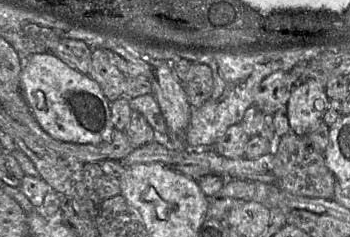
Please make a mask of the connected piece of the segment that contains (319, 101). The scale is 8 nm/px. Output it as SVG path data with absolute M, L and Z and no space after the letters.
M307 79L294 87L287 102L290 129L298 136L306 136L322 121L330 99L325 86Z

